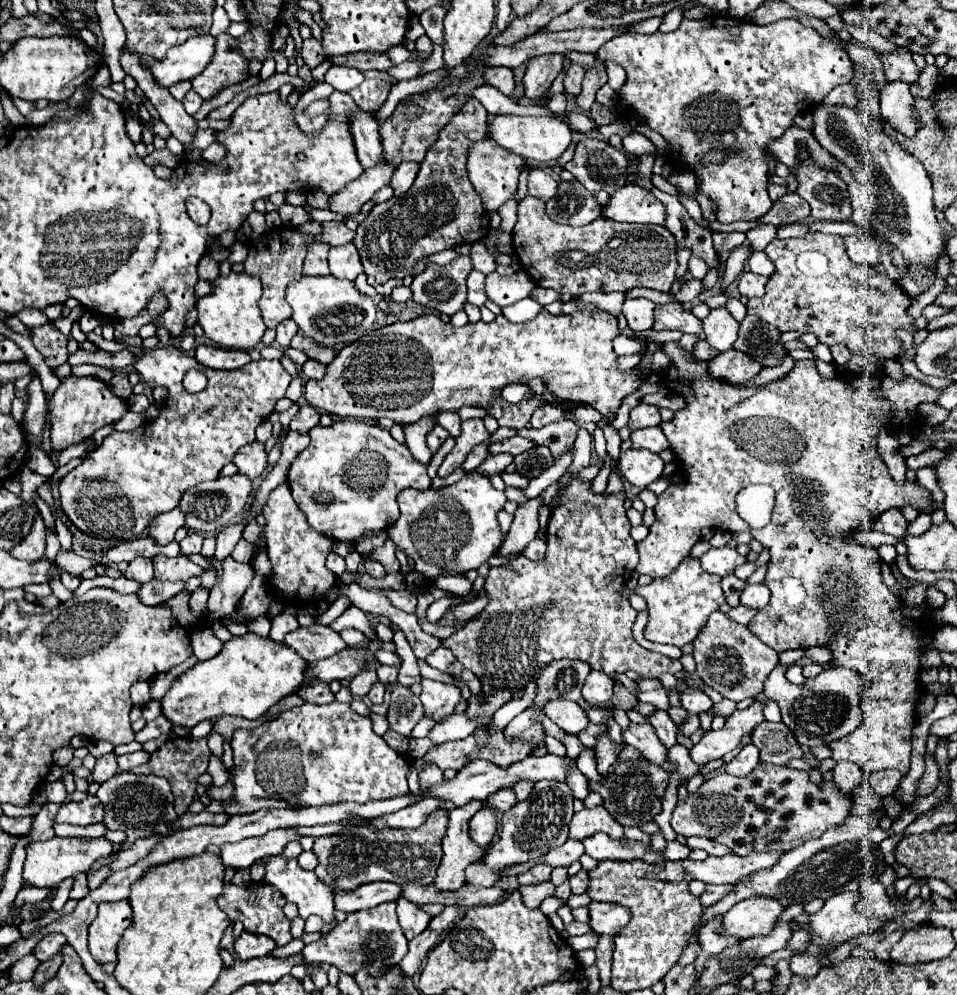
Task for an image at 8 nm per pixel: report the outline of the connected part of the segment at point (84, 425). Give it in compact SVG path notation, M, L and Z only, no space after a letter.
M69 376L61 386L55 390L51 398L51 444L53 450L65 450L71 444L81 442L83 438L91 436L95 430L103 428L109 422L117 422L129 410L127 402L117 398L105 382L99 378L79 378Z

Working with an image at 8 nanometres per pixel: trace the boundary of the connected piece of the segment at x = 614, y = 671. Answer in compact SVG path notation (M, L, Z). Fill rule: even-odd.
M575 472L571 482L561 488L559 502L551 510L547 522L547 552L545 560L529 560L519 554L511 558L503 566L495 566L489 570L485 578L485 594L489 598L487 606L479 616L469 620L465 628L457 630L451 638L445 638L443 644L453 650L457 660L471 670L481 682L481 700L479 696L469 698L469 706L465 710L467 718L485 718L493 716L503 704L513 700L517 690L523 690L529 682L537 680L539 672L553 660L569 658L583 660L591 666L591 670L599 670L607 674L613 682L617 676L635 672L639 678L659 678L661 674L677 674L681 672L681 662L671 660L667 656L645 650L637 644L633 636L633 624L637 618L637 610L631 608L627 596L621 594L621 588L627 582L627 570L635 570L639 562L637 544L631 538L631 524L626 516L625 492L615 494L595 494L585 480Z

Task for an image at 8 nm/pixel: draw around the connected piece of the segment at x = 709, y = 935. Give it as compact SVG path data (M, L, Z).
M719 914L713 920L709 920L707 924L703 924L699 930L699 940L697 940L699 942L699 956L693 964L697 974L701 974L705 970L705 964L711 956L715 956L715 954L719 954L731 946L737 946L741 942L741 938L737 938L737 936L719 934L717 930L721 928L721 922L723 922L723 916Z

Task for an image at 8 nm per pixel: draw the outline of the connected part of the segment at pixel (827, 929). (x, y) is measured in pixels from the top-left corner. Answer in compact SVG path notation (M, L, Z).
M841 892L825 900L825 906L811 916L811 942L821 946L841 944L861 934L873 934L885 918L865 918L859 908L859 892Z

